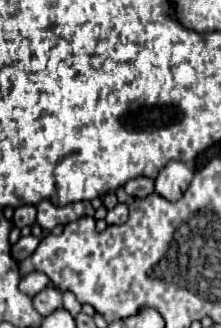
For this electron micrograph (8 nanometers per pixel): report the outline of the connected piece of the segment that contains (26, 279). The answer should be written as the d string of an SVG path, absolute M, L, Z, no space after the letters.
M31 272L31 274L23 276L23 278L21 278L21 284L19 284L21 292L25 292L25 294L29 294L29 296L39 294L39 292L45 290L47 286L49 286L49 278L47 278L45 274L41 274L41 272Z

